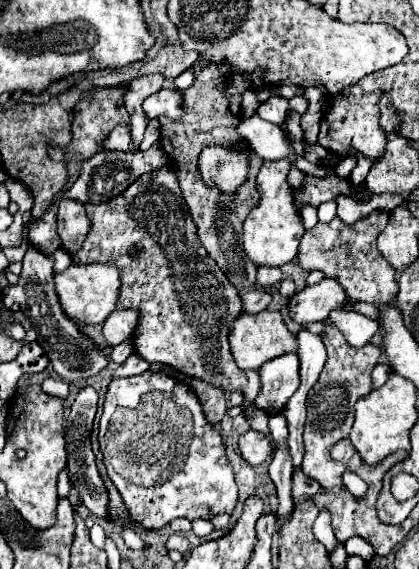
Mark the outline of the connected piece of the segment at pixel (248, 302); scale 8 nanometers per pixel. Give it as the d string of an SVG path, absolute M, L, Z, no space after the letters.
M254 287L246 293L242 293L242 303L244 303L244 311L248 313L260 313L264 311L272 301L272 293L266 287Z

